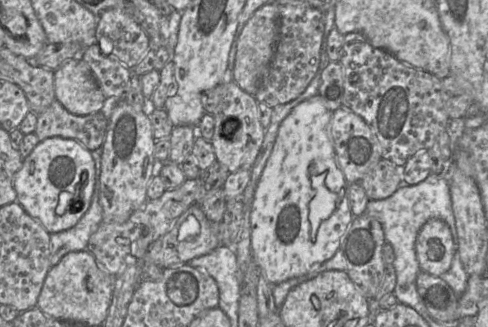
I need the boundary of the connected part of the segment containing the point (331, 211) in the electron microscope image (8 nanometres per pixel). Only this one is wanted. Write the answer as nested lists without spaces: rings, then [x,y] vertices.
[[[318,94],[302,101],[294,107],[278,128],[275,144],[256,186],[250,214],[251,251],[253,259],[259,266],[261,274],[271,284],[278,284],[291,278],[306,275],[311,270],[312,266],[315,264],[321,264],[322,262],[330,259],[337,252],[341,240],[354,218],[350,210],[349,201],[345,194],[347,182],[342,171],[337,166],[335,152],[329,134],[329,123],[331,121],[331,117],[332,111],[326,108],[322,98]]]

